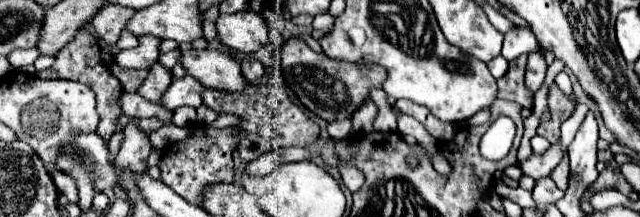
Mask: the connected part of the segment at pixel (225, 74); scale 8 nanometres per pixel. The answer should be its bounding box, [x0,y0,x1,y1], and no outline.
[179,51,249,93]

